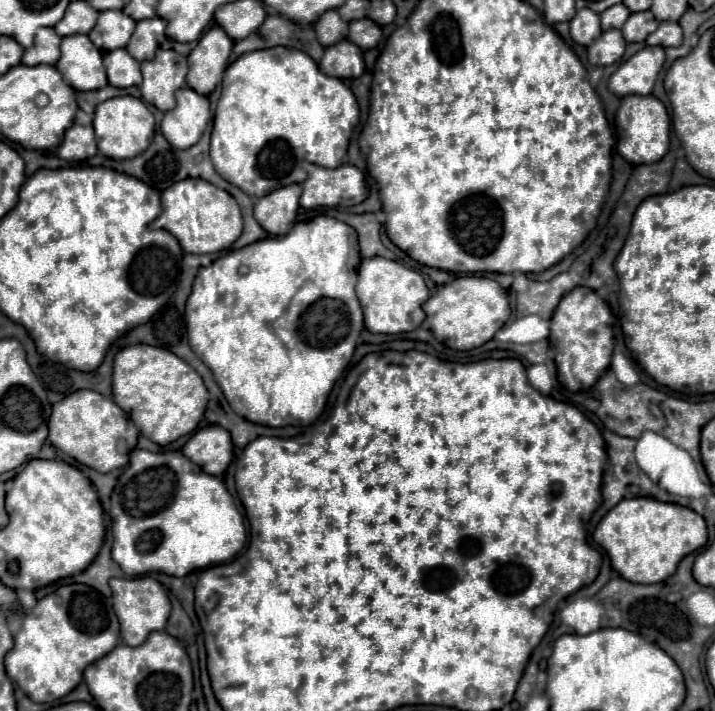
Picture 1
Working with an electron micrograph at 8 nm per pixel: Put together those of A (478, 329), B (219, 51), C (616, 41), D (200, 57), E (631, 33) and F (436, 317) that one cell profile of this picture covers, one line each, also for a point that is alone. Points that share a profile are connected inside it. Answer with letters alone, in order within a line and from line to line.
A F
B D
C
E

